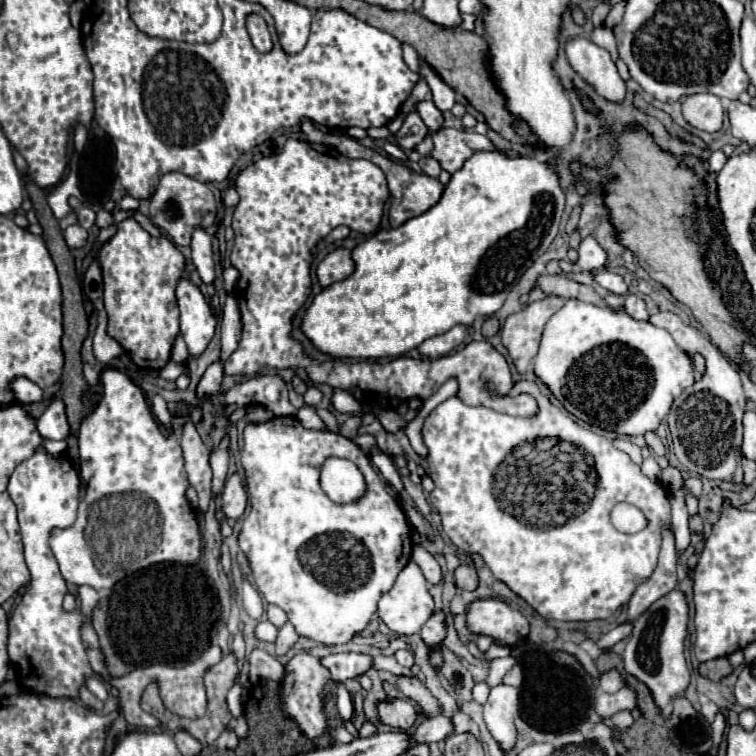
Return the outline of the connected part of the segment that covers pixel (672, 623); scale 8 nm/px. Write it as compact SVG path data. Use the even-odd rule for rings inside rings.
M673 589L661 599L657 599L635 623L631 637L623 653L625 671L651 687L657 707L665 713L675 695L683 695L689 685L689 669L683 655L685 637L687 637L689 605L683 591Z

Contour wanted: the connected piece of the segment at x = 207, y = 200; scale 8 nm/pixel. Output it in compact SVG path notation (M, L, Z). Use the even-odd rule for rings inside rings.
M167 173L159 179L159 185L155 193L151 195L151 205L149 205L149 217L153 225L157 225L163 233L169 235L169 239L175 245L189 245L191 243L191 227L211 227L217 217L217 203L209 187L193 177L187 177L183 173Z

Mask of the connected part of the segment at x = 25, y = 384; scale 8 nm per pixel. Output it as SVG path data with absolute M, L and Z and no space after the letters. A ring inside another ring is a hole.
M15 377L11 383L9 383L9 389L13 391L15 399L19 403L35 403L35 401L41 401L43 393L41 393L41 387L35 385L33 381L29 381L27 377Z

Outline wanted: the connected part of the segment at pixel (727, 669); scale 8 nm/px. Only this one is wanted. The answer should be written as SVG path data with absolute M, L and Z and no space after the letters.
M723 657L723 659L711 659L707 663L701 663L699 665L699 673L711 681L719 681L721 677L729 675L733 669L729 665L729 661Z

